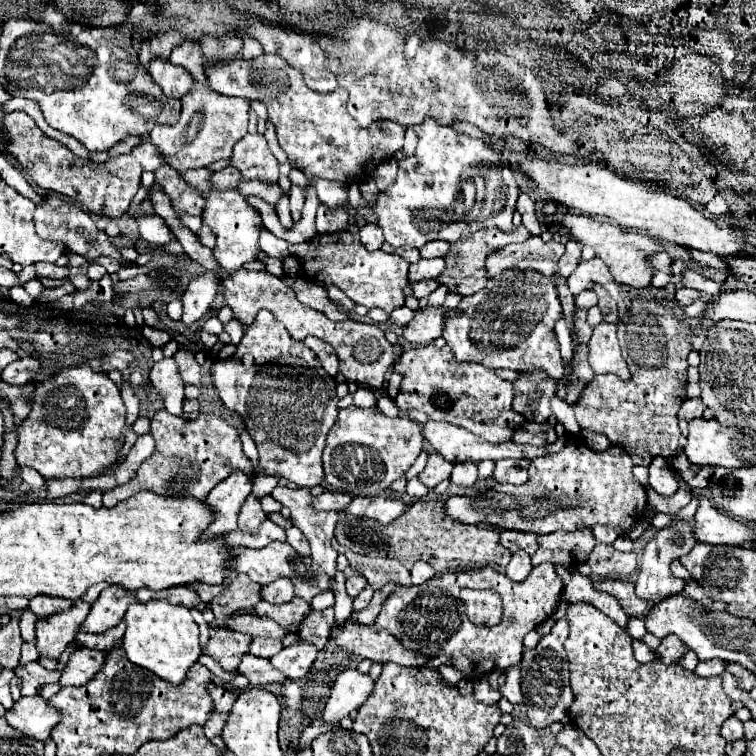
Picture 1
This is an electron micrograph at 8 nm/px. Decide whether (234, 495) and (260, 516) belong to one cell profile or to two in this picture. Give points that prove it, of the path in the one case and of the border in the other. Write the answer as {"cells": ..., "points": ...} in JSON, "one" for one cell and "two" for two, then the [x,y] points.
{"cells":"two","points":[[237,528],[237,518],[238,513],[240,512],[240,507],[244,504],[245,498],[248,498],[250,496]]}

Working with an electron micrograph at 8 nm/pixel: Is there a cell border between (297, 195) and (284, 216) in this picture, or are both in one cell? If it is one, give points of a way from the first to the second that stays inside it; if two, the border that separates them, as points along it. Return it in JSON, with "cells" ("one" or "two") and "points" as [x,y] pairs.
{"cells":"two","points":[[289,193],[290,211],[292,214],[292,219],[294,219],[295,222]]}

